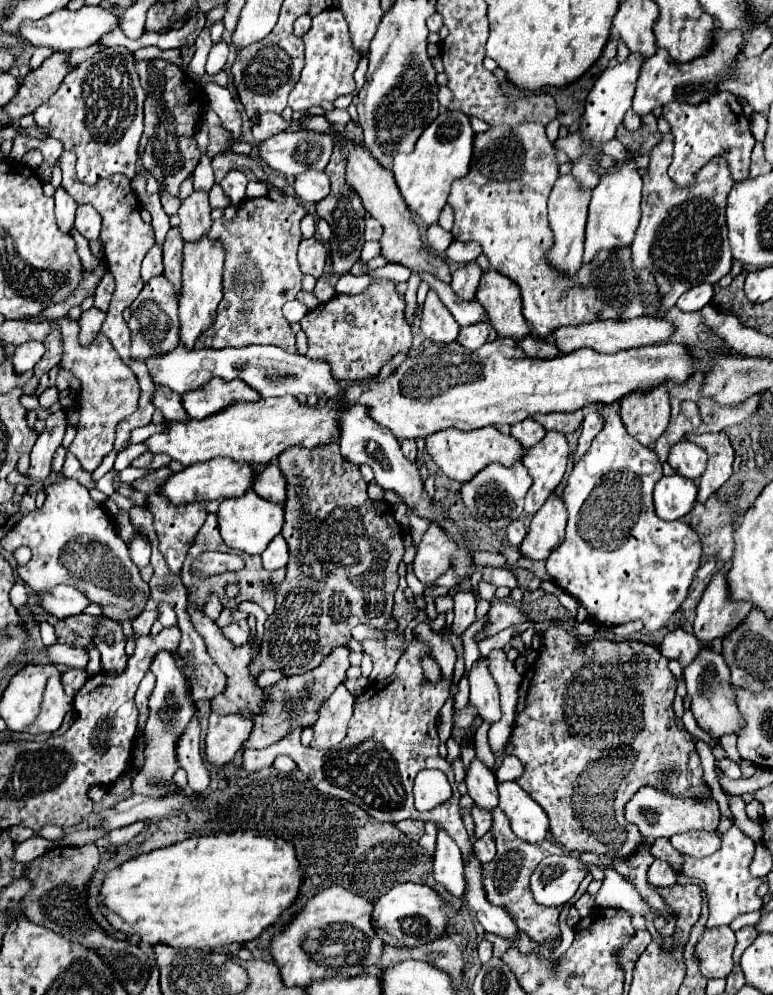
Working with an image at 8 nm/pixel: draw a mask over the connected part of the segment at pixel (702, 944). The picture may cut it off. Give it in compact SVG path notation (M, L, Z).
M729 925L707 927L695 945L695 957L703 977L727 977L733 969L733 949L735 933Z

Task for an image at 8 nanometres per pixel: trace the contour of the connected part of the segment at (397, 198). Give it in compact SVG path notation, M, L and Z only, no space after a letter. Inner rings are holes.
M345 143L343 151L347 153L347 183L359 193L365 211L383 225L383 237L379 241L381 257L385 257L385 261L389 263L399 263L411 269L411 273L431 273L433 277L439 277L441 281L451 283L451 271L447 261L443 261L441 257L425 249L419 227L415 223L415 215L411 213L411 209L407 209L407 203L399 193L393 173L389 169L383 169L365 147Z

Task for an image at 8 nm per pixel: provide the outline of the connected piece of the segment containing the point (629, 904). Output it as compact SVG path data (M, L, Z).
M613 867L605 869L605 881L599 889L599 893L595 895L595 903L597 907L615 907L615 909L625 909L631 913L645 913L649 911L647 903L641 899L641 895L637 893L637 889L623 879Z

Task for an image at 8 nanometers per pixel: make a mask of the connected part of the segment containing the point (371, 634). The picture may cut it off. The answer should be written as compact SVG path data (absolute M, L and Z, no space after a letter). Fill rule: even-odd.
M357 625L357 627L351 631L351 637L357 639L359 643L365 641L365 639L381 639L381 635L383 635L381 631L375 631L375 629L367 627L367 625Z

